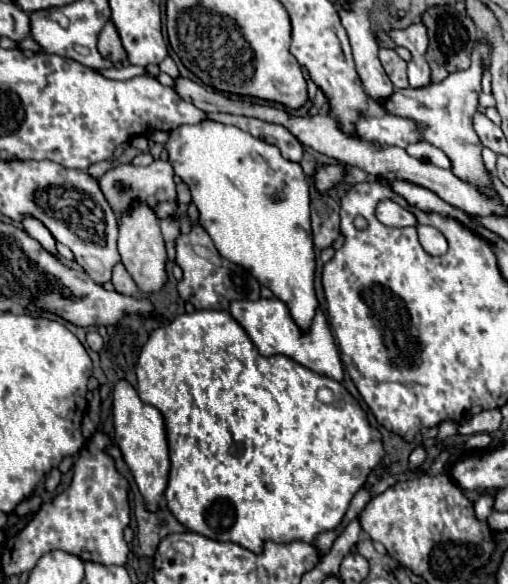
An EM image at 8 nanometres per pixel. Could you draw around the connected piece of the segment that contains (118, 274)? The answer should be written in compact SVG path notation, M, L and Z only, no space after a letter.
M119 263L115 269L113 269L113 279L111 279L113 287L117 293L121 295L137 295L137 285L135 281L129 277L129 273L125 273L125 267Z

